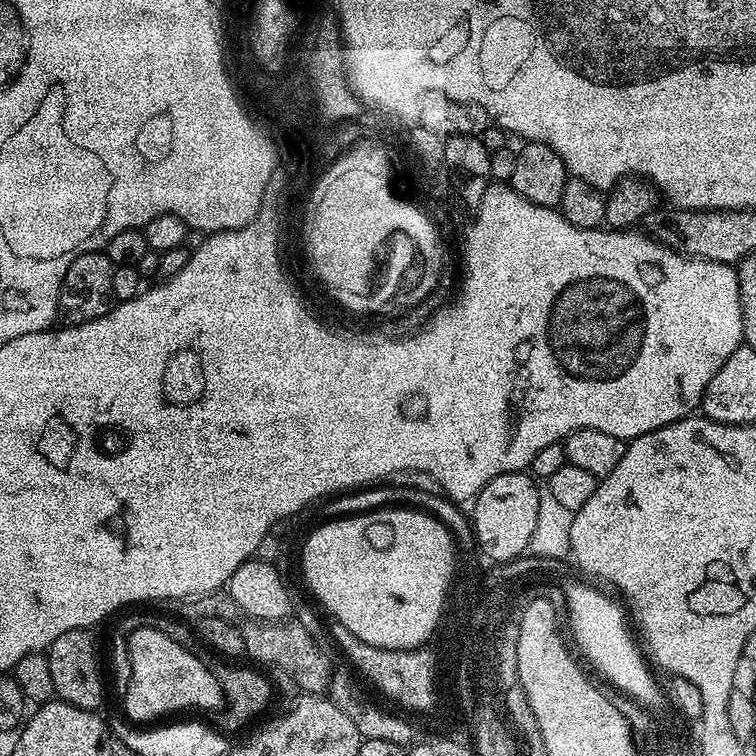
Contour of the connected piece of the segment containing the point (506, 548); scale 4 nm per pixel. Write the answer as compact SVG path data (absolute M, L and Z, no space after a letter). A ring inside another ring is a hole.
M523 471L496 476L486 482L486 486L474 497L470 523L475 543L480 543L489 561L515 560L528 552L530 534L534 534L534 521L538 518L540 493L537 481L527 471Z

